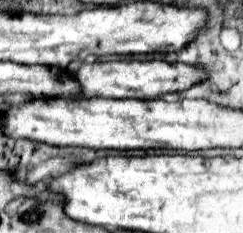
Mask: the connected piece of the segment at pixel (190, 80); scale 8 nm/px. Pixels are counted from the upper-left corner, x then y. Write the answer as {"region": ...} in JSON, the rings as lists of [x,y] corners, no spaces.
{"region":[[[124,60],[124,62],[84,62],[82,68],[78,72],[72,72],[82,90],[84,90],[84,98],[90,98],[90,96],[104,96],[104,98],[160,98],[160,96],[166,96],[166,94],[172,94],[172,92],[184,92],[200,82],[206,82],[208,78],[208,70],[204,66],[190,66],[190,64],[182,64],[182,62],[164,62],[164,60]]]}

